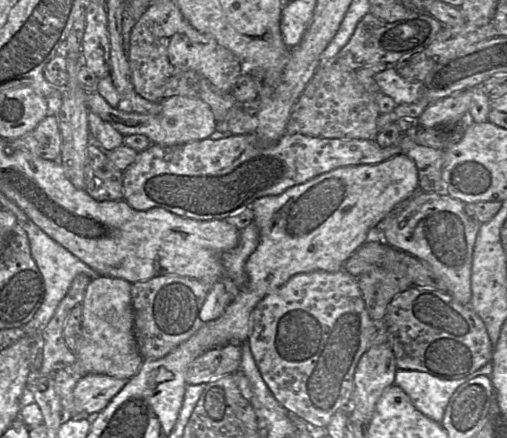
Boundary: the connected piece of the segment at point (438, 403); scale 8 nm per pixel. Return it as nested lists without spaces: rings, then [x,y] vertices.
[[[491,362],[458,379],[443,379],[423,371],[398,368],[394,384],[409,395],[419,411],[432,420],[441,422],[455,390],[466,381],[479,375],[490,376],[491,372]]]

